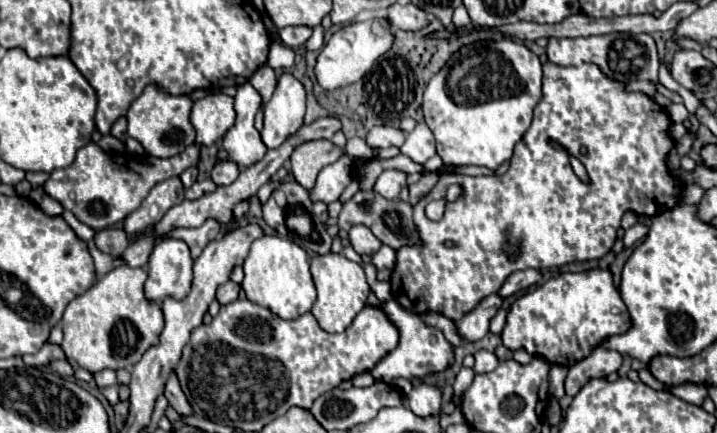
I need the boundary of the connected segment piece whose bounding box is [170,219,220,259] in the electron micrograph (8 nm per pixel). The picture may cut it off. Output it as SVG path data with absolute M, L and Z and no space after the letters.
M208 219L204 225L196 227L196 229L172 229L170 235L174 239L180 239L184 241L188 247L190 247L190 253L192 253L192 259L196 259L202 249L208 245L210 239L216 237L216 233L220 231L220 223L216 223L214 219Z

